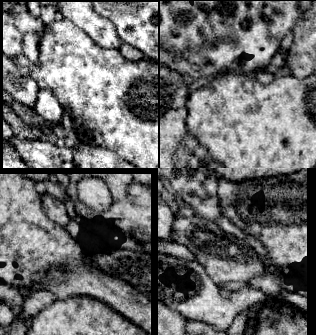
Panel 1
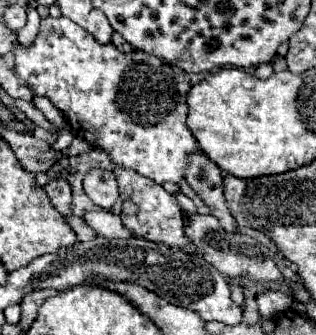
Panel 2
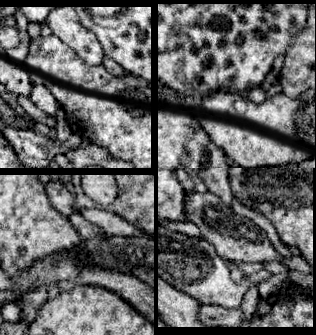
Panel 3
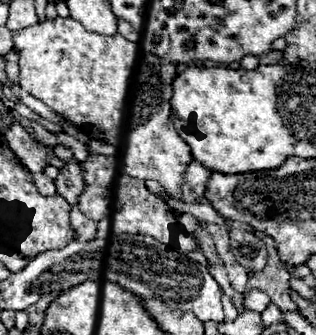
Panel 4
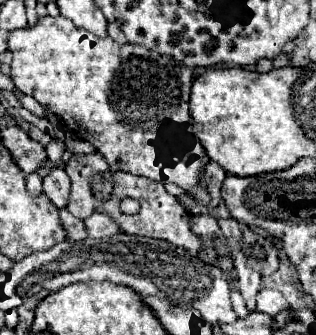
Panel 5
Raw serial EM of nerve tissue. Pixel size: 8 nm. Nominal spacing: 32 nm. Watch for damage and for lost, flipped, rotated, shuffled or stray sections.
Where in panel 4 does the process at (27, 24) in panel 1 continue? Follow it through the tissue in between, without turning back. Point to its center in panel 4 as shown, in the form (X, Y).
(23, 16)

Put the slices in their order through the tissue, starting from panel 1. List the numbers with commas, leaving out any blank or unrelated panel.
1, 3, 2, 5, 4

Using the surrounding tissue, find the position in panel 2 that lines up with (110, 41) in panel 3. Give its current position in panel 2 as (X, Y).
(121, 22)

